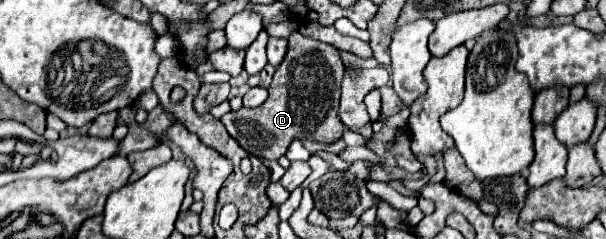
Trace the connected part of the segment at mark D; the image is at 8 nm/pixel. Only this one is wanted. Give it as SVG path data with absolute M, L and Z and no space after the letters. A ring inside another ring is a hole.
M293 32L289 36L289 46L283 62L277 66L271 88L269 88L269 98L257 106L257 108L241 108L239 112L227 112L221 122L225 124L227 132L239 142L243 150L257 158L267 158L267 160L279 160L287 148L291 146L293 140L313 140L313 142L323 142L323 144L333 144L341 140L343 136L343 122L337 116L339 108L339 88L341 88L341 78L343 78L343 60L337 48L331 44L323 44L319 40L307 38L299 32Z

